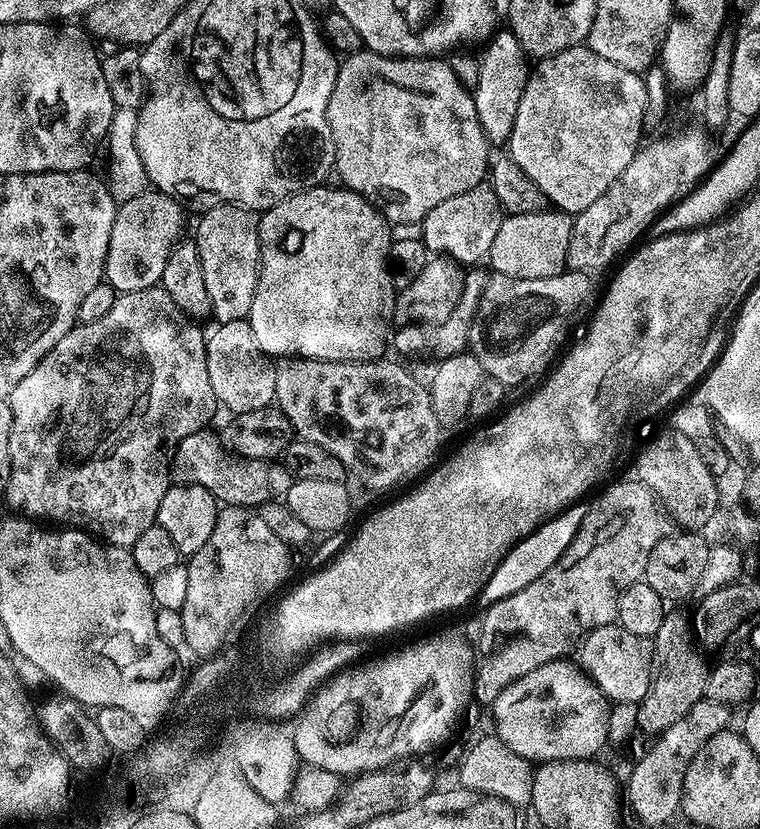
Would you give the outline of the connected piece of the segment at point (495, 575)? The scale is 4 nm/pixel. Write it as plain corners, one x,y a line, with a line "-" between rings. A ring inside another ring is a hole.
579,500
569,505
560,513
557,513
548,521
544,521
530,535
523,537
502,557
493,570
490,578
486,580
477,594
477,605
487,610
494,602
502,601
511,594
516,594
526,586
540,578
565,553
573,541
575,534
581,528
586,514
589,513
591,503
586,500

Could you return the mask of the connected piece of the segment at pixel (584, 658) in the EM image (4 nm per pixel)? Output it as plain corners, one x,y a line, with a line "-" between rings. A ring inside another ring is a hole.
613,622
584,633
578,641
575,656
579,671
612,704
637,705
646,694
646,686
650,684
652,661
652,641
649,637
630,634
630,630

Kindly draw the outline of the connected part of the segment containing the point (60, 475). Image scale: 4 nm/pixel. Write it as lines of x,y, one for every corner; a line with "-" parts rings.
157,286
119,293
114,306
110,306
104,317
94,322
77,323
73,326
62,338
62,342
58,342
58,346
54,346
54,350
50,350
46,358
42,358
42,362
38,362
38,366
34,366
34,370
30,370
30,374
26,374
22,382
18,382
18,386
14,386
14,390
6,397
12,415
8,443
10,478
8,485
2,489
2,496
8,499
13,513
35,518
40,522
51,522
56,526
79,528
99,538
103,543
129,550
134,546
134,542
138,542
143,532
154,527
158,506
162,506
162,498
170,487
172,453
176,451
182,438
205,431
209,427
212,415
218,412
214,386
210,386
210,370
206,362
208,349
206,332
196,324
199,323
193,317
178,310
174,298
170,298
170,294
166,294
164,288

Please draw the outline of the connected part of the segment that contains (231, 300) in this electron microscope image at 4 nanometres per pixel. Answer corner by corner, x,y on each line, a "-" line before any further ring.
216,204
201,216
194,243
212,307
211,319
216,324
247,320
260,277
260,216
237,204

